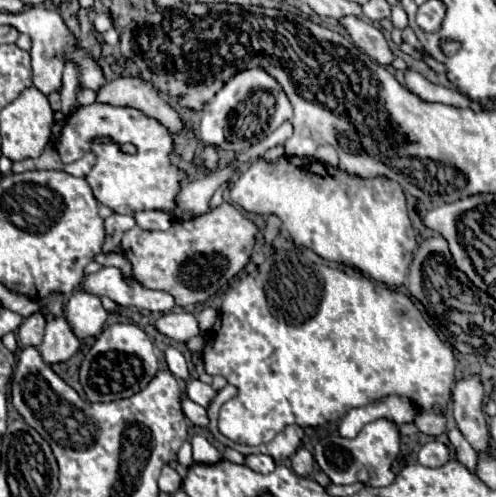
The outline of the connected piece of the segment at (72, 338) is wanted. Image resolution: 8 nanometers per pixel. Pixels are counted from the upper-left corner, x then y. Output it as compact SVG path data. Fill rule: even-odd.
M65 316L51 318L45 328L43 344L39 346L39 352L47 364L65 362L79 350L79 338L73 334L69 322Z

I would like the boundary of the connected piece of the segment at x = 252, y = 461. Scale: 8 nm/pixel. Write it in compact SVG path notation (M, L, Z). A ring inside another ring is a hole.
M249 454L245 456L245 464L255 470L255 472L261 472L261 474L269 474L275 470L275 462L273 458L265 456L265 454Z

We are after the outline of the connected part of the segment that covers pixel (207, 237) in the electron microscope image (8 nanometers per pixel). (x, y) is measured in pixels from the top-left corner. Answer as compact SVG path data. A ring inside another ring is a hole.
M223 202L221 206L211 208L209 212L201 214L201 216L195 216L185 222L179 220L167 232L149 232L149 230L141 230L139 226L135 226L125 232L125 236L121 240L121 250L123 250L123 256L133 266L133 276L143 286L169 292L175 298L175 304L185 308L191 304L205 302L249 262L257 232L259 232L259 226L255 222L251 222L249 218L245 218L237 206Z

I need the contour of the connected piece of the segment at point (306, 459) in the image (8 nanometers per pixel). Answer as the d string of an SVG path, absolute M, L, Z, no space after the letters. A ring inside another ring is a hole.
M299 448L293 456L291 456L291 466L299 476L313 476L315 472L315 460L313 454L307 448Z

